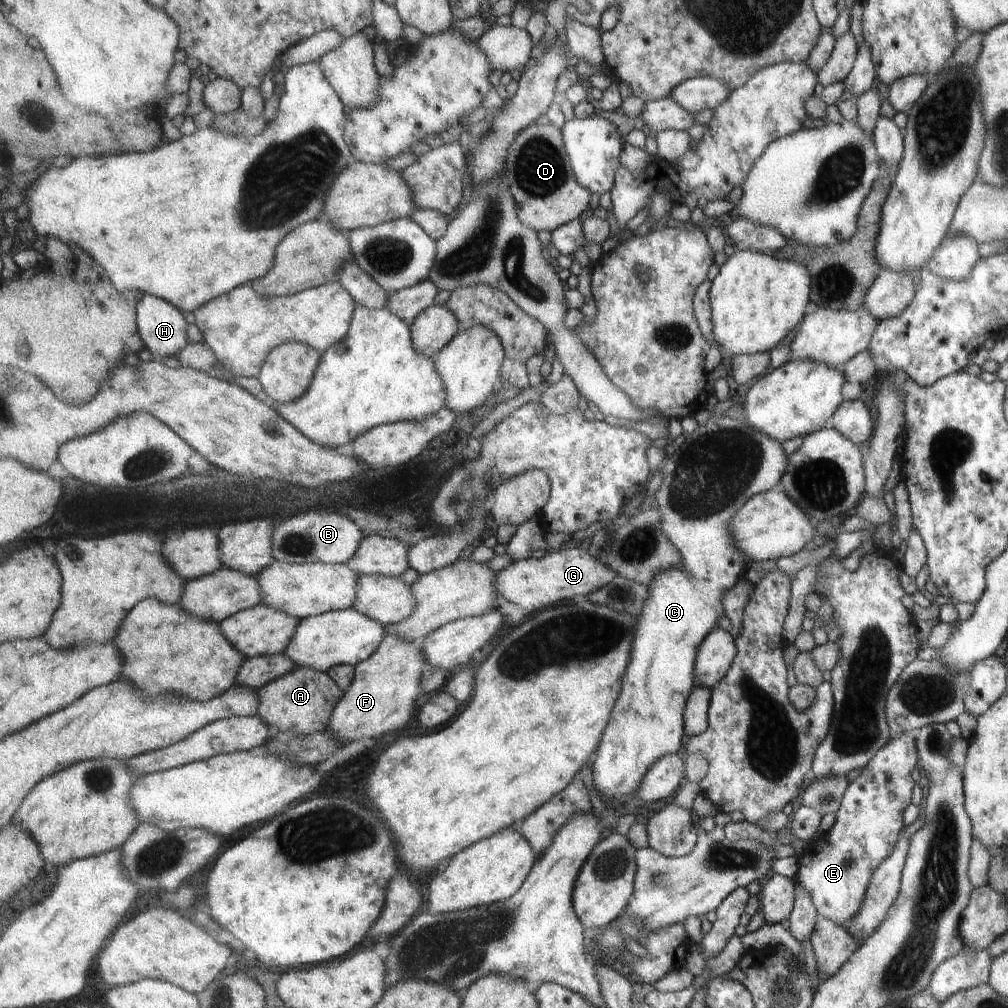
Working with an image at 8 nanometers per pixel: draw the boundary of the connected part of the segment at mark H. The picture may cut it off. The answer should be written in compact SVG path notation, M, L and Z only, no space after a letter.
M145 294L137 306L139 334L146 349L158 359L177 356L188 346L188 324L181 313L173 303L154 295Z

